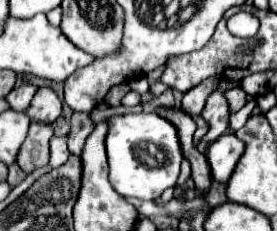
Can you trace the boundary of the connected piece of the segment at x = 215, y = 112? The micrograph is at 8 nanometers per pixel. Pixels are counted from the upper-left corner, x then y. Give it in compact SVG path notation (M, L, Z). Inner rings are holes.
M221 78L216 92L210 94L210 98L208 98L208 102L206 102L204 110L202 110L202 118L204 118L204 122L210 126L210 130L208 130L208 134L206 134L202 140L206 140L206 142L216 140L216 138L228 128L228 124L230 124L230 122L228 122L230 110L228 110L228 104L226 104L222 98L224 98L227 90L239 86L240 82Z

